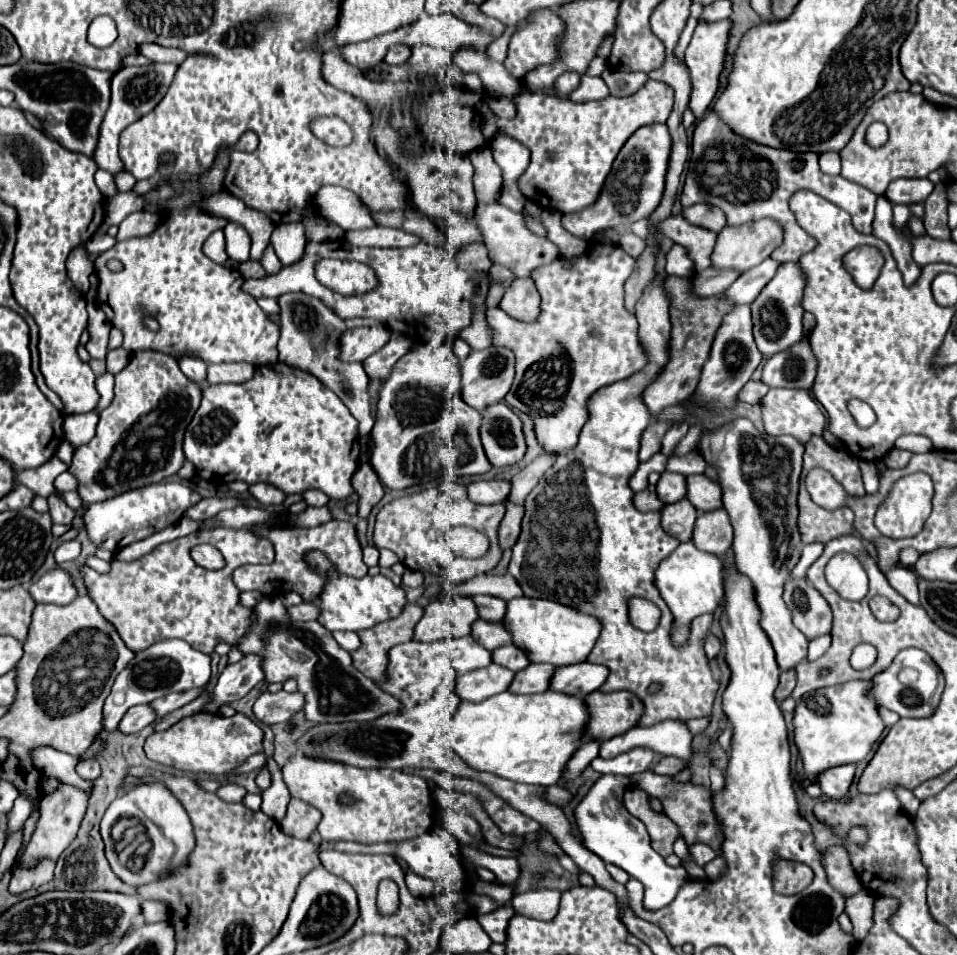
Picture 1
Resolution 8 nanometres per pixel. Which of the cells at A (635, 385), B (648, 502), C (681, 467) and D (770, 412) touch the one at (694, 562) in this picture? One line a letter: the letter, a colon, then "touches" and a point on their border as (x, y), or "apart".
A: touches (667, 604)
B: apart
C: apart
D: apart

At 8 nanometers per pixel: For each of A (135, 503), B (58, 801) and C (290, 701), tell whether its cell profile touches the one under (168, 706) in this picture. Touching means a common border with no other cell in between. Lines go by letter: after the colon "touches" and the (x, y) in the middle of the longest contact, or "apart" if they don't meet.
A: apart
B: apart
C: apart

